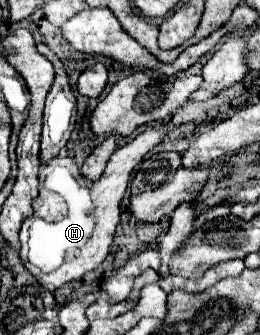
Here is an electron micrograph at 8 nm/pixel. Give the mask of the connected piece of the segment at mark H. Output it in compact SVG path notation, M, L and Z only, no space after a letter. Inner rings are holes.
M167 126L147 128L121 150L117 150L107 166L105 174L97 182L89 182L81 176L79 166L69 156L55 156L39 168L39 196L33 200L33 216L21 226L21 260L25 268L37 276L39 284L47 290L57 290L65 282L81 280L85 272L95 270L113 242L115 228L119 224L119 202L125 196L129 176L133 168L145 158L145 154L161 144L169 134ZM33 222L43 222L43 228L33 228Z

